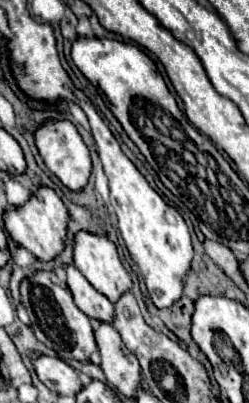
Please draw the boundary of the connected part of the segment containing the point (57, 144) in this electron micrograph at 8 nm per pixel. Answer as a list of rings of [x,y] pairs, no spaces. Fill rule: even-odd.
[[[58,120],[58,122],[46,122],[36,130],[36,146],[40,150],[40,156],[48,170],[72,192],[82,192],[84,186],[88,184],[90,172],[92,172],[92,160],[86,144],[82,142],[76,126],[68,120]]]

